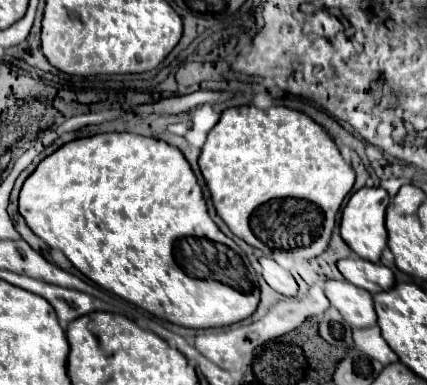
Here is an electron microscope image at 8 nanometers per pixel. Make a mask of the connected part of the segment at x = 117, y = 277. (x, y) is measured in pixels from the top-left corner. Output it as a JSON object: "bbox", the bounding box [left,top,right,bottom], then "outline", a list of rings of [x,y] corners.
{"bbox":[18,134,260,328],"outline":[[[96,134],[90,138],[78,138],[72,140],[68,144],[64,144],[62,148],[58,148],[54,154],[50,154],[48,158],[44,158],[38,168],[26,178],[26,182],[20,188],[20,196],[18,196],[18,210],[24,216],[28,228],[40,236],[48,246],[58,248],[66,254],[66,258],[84,274],[88,276],[92,282],[96,282],[98,286],[118,294],[120,298],[148,310],[150,314],[168,320],[172,324],[184,326],[184,328],[216,328],[216,326],[230,326],[234,322],[240,322],[248,316],[254,314],[258,300],[260,300],[260,288],[258,288],[258,280],[256,274],[252,272],[252,268],[246,268],[242,256],[240,256],[240,248],[226,238],[220,228],[212,222],[212,218],[208,216],[208,208],[206,208],[206,200],[202,196],[202,188],[196,182],[196,176],[190,168],[190,164],[186,162],[184,154],[162,142],[156,138],[146,138],[146,136],[136,136],[136,134]]]}

